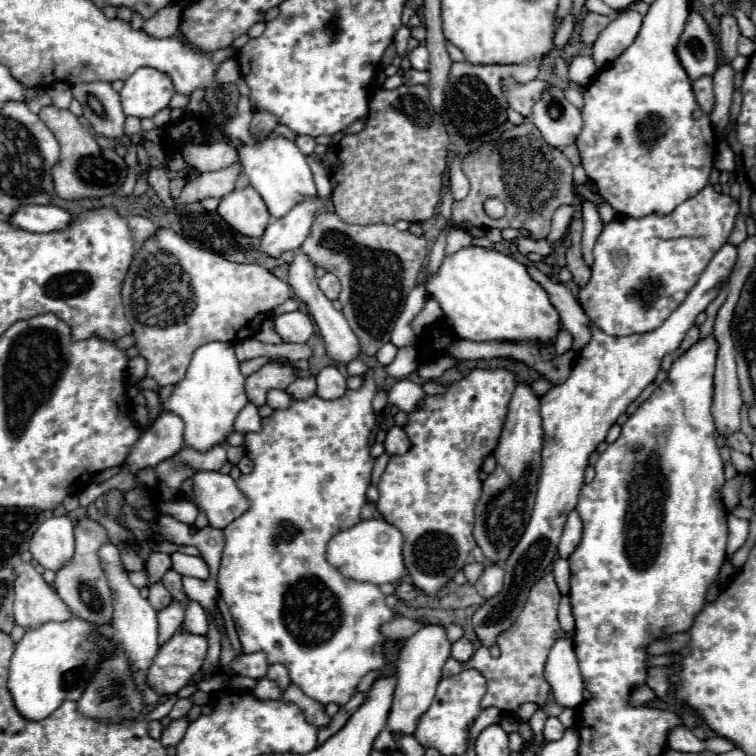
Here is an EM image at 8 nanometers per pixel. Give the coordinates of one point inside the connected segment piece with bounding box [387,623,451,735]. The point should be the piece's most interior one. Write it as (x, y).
(419, 666)

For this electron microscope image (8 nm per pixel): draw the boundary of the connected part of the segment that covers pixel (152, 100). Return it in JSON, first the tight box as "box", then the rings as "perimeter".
{"box":[121,67,173,117],"perimeter":[[[151,67],[137,69],[121,89],[121,105],[125,115],[133,117],[153,117],[165,109],[173,97],[171,79]]]}

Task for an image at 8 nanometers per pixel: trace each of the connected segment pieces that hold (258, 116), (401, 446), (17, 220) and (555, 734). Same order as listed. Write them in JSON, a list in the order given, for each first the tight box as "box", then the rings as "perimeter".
[{"box":[249,111,279,137],"perimeter":[[[255,111],[249,131],[251,131],[253,137],[265,137],[265,135],[271,133],[277,125],[279,125],[279,123],[277,123],[277,119],[275,119],[273,113],[269,113],[269,111]]]},{"box":[383,427,411,455],"perimeter":[[[391,427],[387,431],[383,445],[385,445],[387,455],[403,455],[411,447],[411,443],[409,443],[409,439],[401,427]]]},{"box":[9,205,73,233],"perimeter":[[[25,205],[19,207],[11,217],[9,223],[17,229],[33,231],[33,233],[49,233],[57,229],[65,229],[73,217],[59,207],[53,205]]]},{"box":[543,717,565,741],"perimeter":[[[549,717],[545,721],[545,731],[543,731],[545,741],[559,741],[563,737],[563,733],[565,733],[565,727],[561,725],[561,721],[557,717]]]}]

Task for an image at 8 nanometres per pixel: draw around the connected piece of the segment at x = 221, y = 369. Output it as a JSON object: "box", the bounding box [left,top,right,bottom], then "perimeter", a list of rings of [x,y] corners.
{"box":[161,343,247,451],"perimeter":[[[205,343],[197,347],[187,367],[185,377],[177,383],[173,395],[163,403],[161,411],[175,413],[185,423],[185,445],[207,451],[213,445],[225,443],[225,437],[233,431],[233,421],[247,405],[245,375],[239,371],[233,343]]]}

